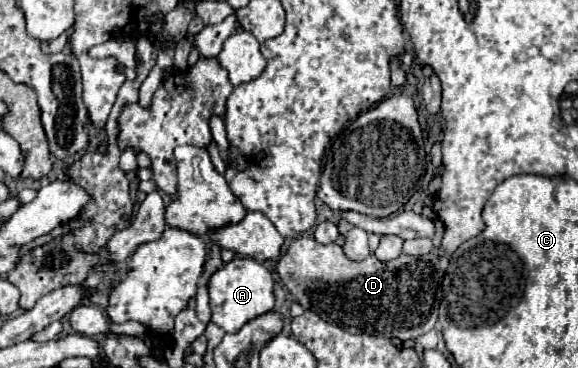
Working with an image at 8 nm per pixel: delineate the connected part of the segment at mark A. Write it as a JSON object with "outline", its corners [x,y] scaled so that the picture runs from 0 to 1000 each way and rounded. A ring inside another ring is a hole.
{"outline":[[[407,701],[375,734],[362,755],[362,804],[365,804],[365,842],[369,842],[369,880],[386,891],[389,902],[410,902],[431,870],[462,853],[476,832],[472,804],[472,750],[469,739],[438,701]]]}

